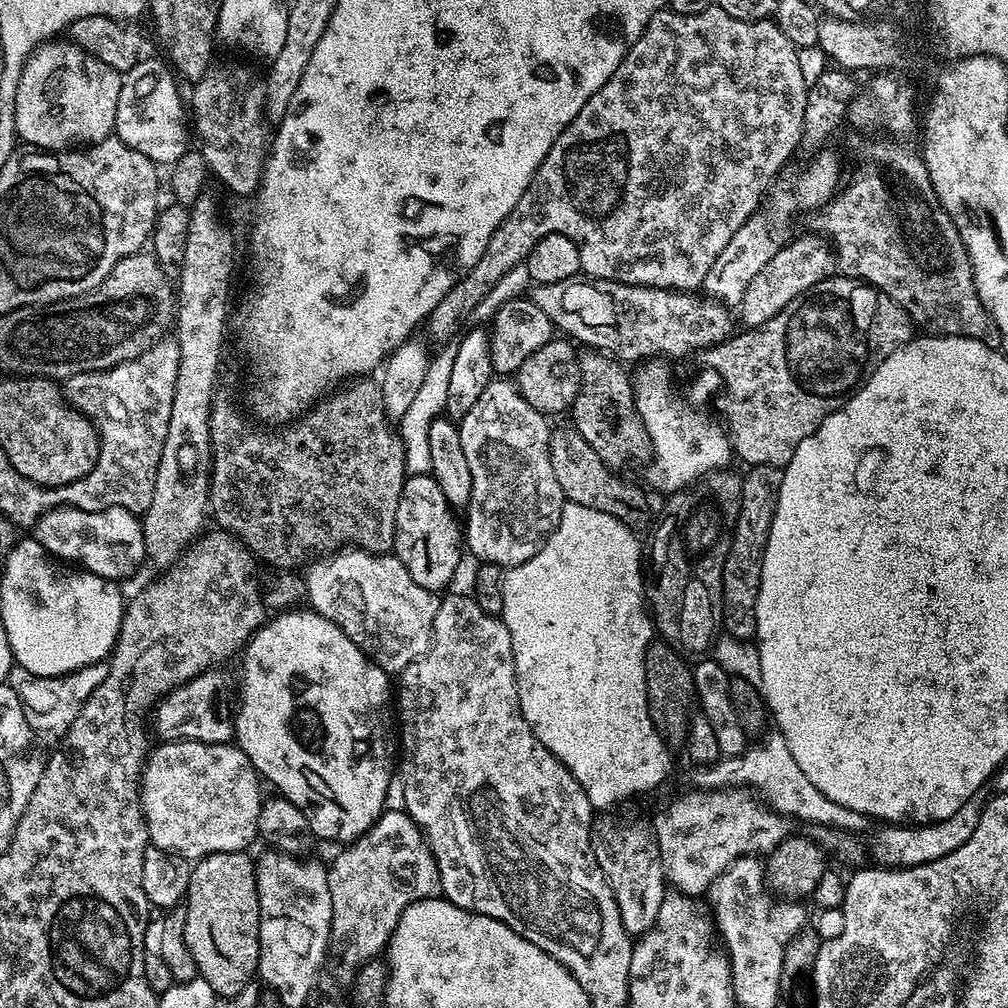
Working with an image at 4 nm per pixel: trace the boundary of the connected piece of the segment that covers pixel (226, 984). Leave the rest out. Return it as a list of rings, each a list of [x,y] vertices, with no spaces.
[[[247,851],[219,852],[210,854],[202,860],[195,861],[186,897],[186,946],[190,946],[190,954],[194,954],[194,962],[198,976],[210,984],[217,997],[233,996],[242,990],[242,986],[253,983],[260,966],[260,903],[258,902],[258,886],[256,885],[256,860],[248,857]]]

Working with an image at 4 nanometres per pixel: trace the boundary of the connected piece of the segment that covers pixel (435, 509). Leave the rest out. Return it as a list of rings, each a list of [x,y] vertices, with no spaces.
[[[409,475],[404,481],[402,498],[396,515],[396,543],[394,554],[410,570],[410,578],[426,590],[439,593],[452,580],[460,564],[462,552],[462,524],[456,521],[457,513],[448,504],[441,487],[432,475]]]

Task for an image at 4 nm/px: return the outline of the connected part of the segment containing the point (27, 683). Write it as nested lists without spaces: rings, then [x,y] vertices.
[[[105,661],[88,664],[77,671],[69,672],[66,676],[36,675],[26,667],[15,663],[6,682],[22,701],[27,722],[31,725],[33,731],[46,734],[54,733],[58,736],[67,732],[90,694],[106,680],[108,673],[109,668]]]

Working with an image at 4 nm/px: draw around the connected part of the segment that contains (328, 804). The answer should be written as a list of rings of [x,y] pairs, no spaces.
[[[300,610],[273,615],[242,649],[240,709],[234,712],[234,740],[257,773],[268,779],[283,799],[294,802],[306,814],[317,841],[337,840],[337,845],[343,846],[368,831],[385,811],[386,790],[394,779],[394,760],[388,757],[388,724],[384,721],[390,676],[346,638],[337,624],[311,610],[296,611]]]

